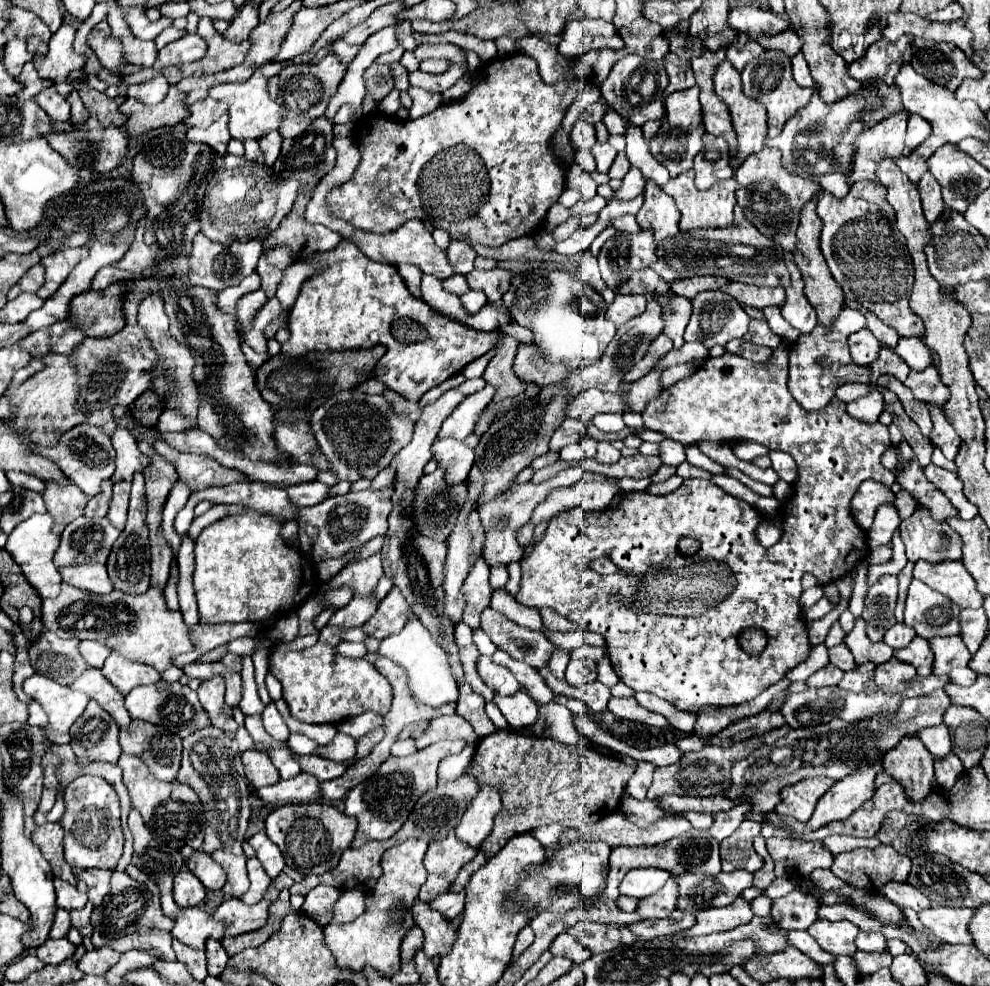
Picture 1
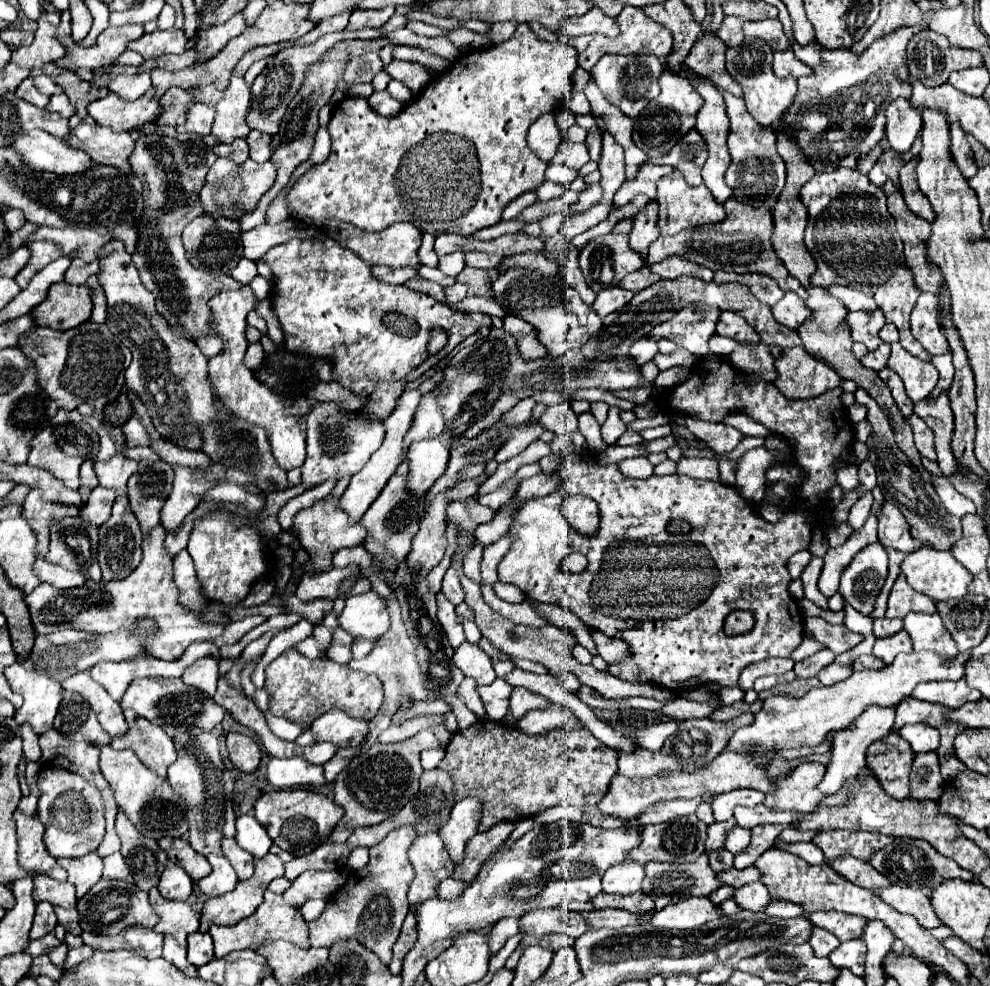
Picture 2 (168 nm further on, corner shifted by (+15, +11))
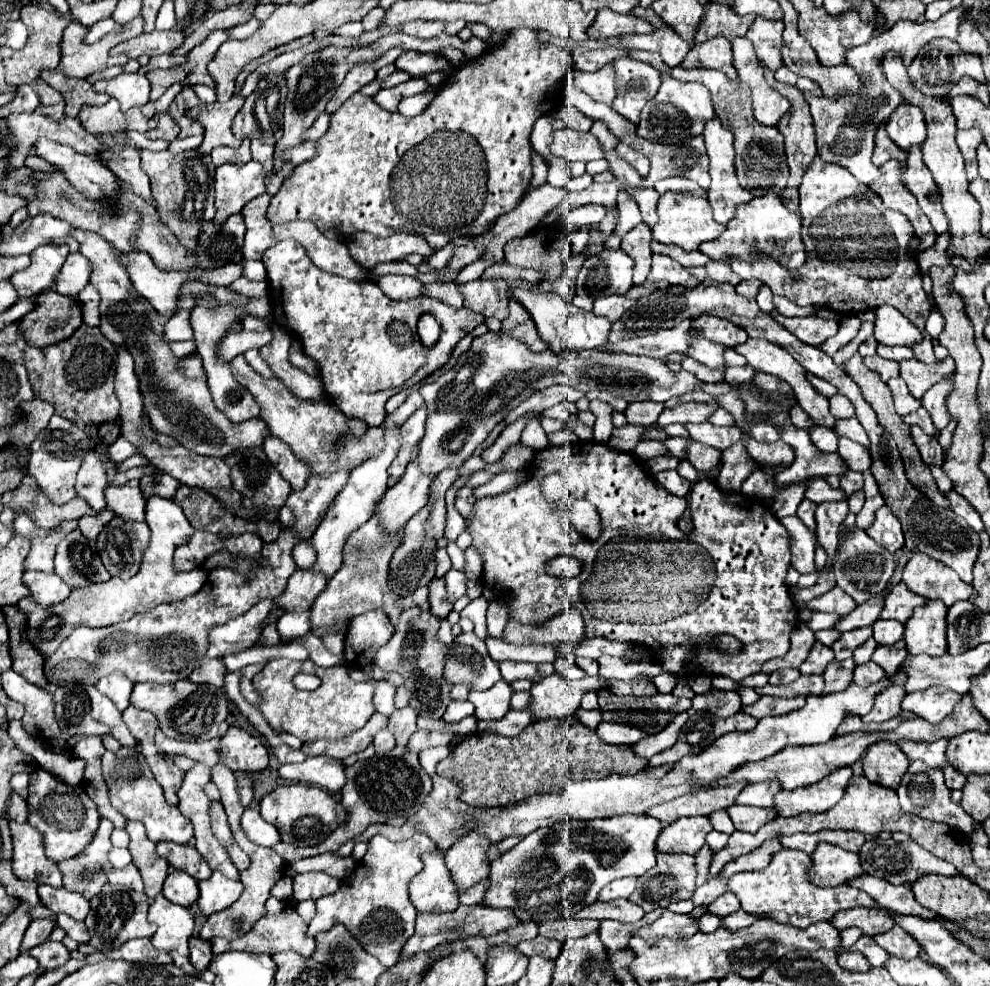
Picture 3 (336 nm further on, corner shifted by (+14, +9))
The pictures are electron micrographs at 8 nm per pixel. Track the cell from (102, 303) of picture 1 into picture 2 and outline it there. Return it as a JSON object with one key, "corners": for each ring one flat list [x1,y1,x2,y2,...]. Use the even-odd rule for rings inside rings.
{"corners":[[60,281,50,287,46,301,32,309,32,317,40,327,64,331,90,321,92,307,88,285,68,285]]}

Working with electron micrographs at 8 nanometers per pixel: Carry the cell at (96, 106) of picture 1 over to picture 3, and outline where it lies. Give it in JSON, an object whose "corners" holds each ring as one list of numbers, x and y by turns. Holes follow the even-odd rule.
{"corners":[[43,71,41,79,63,95,67,117,77,117,83,105,105,105,109,101,109,95,95,93,91,83,85,79,69,79,67,75,55,71]]}

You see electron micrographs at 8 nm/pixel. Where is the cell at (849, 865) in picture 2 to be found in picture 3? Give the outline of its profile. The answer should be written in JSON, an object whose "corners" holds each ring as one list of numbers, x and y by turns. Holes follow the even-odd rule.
{"corners":[[819,843,811,855,811,867,807,879,811,885,835,887,861,873,865,871,861,869,857,853,849,853,837,845]]}

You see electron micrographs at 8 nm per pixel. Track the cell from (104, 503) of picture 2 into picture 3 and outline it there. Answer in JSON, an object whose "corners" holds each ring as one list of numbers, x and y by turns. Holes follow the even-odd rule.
{"corners":[[103,509,99,515,93,515,93,517,85,515,85,517,79,519,79,531,81,531,87,539,95,539,95,537,101,533,101,529,103,529,113,517,115,517,115,515,109,513,107,509]]}

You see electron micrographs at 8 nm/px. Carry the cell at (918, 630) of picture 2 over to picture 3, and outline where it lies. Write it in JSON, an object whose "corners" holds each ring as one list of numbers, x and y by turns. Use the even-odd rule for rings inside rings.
{"corners":[[939,599,917,607,913,617,905,623,905,641,911,653,925,653,931,657,945,655,945,617,947,607]]}

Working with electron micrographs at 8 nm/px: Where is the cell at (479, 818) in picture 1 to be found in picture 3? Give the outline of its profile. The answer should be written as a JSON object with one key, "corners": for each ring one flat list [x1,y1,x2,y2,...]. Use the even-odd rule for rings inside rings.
{"corners":[[477,831,467,833,453,845,449,851,445,851,445,865,451,873,451,879,455,883,457,893,463,893,465,889,473,887,475,883,483,881,489,875,489,839]]}

